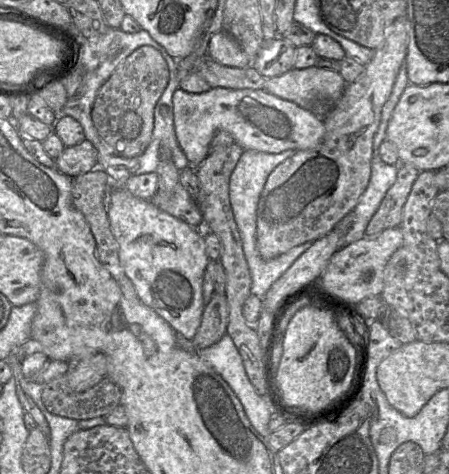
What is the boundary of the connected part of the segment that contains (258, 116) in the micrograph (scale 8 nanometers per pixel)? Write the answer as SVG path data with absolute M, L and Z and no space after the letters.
M178 88L173 94L173 114L175 134L179 146L190 165L198 168L210 152L210 143L218 130L229 132L234 142L244 150L257 150L268 153L280 153L286 150L307 150L315 148L325 135L324 120L310 110L296 103L279 98L265 90L210 88L203 93L190 93Z

